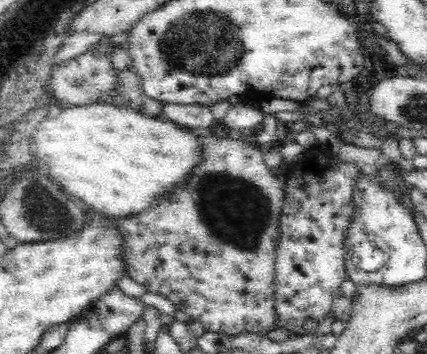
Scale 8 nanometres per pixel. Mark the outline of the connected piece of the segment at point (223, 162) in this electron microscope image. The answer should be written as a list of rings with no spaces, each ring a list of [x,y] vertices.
[[[197,135],[197,144],[199,144],[199,159],[184,173],[182,180],[178,180],[174,184],[174,188],[170,188],[170,196],[166,196],[166,192],[156,196],[150,201],[142,212],[137,215],[128,216],[129,219],[124,221],[124,217],[118,217],[118,225],[120,231],[126,239],[126,261],[128,261],[128,275],[138,284],[144,285],[146,290],[158,293],[168,298],[176,310],[185,311],[192,320],[202,323],[205,332],[216,332],[226,334],[229,338],[234,338],[244,332],[265,334],[281,328],[280,317],[276,313],[276,246],[280,240],[280,218],[282,218],[282,210],[286,204],[287,189],[283,176],[272,174],[270,169],[264,163],[264,157],[259,148],[255,148],[249,144],[244,138],[231,139],[215,138],[214,136]]]

